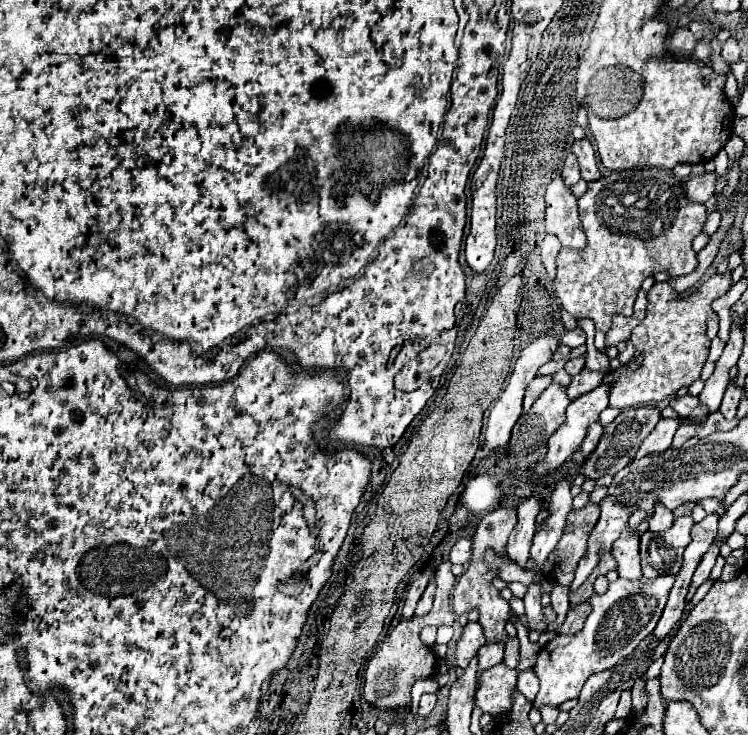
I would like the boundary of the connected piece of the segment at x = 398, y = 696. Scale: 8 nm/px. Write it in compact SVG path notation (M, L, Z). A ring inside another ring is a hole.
M412 617L408 621L400 621L384 639L382 647L374 653L374 657L368 661L366 667L366 675L364 675L364 699L385 711L393 711L390 709L390 699L396 699L397 707L408 707L411 703L411 692L414 681L424 679L428 675L434 673L434 665L436 665L436 656L422 642L418 633L420 633L420 625L422 617Z

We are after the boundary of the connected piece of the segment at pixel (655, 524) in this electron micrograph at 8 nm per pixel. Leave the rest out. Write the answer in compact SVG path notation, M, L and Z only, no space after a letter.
M658 507L656 509L656 515L650 519L650 531L654 533L660 533L660 531L666 531L672 527L672 513L664 511L664 507Z

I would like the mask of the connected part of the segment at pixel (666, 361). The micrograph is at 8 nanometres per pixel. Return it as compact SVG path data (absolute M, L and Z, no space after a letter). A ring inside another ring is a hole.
M732 269L726 273L714 273L688 297L676 295L668 283L654 283L654 287L648 291L646 317L632 329L630 335L636 355L642 355L642 365L634 373L628 373L624 367L620 367L604 377L604 381L614 383L610 391L610 407L622 409L658 403L672 397L680 387L688 387L692 381L696 381L708 359L710 341L706 339L706 323L716 315L712 301L726 295L730 287Z

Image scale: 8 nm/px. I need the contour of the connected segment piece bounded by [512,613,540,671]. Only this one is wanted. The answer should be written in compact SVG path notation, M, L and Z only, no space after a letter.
M512 613L512 623L514 627L518 629L518 639L520 639L520 663L518 663L518 671L524 671L528 667L532 667L536 663L536 657L538 657L538 651L540 651L540 645L538 643L532 643L528 639L528 627L524 625L524 617L518 617L516 613Z

